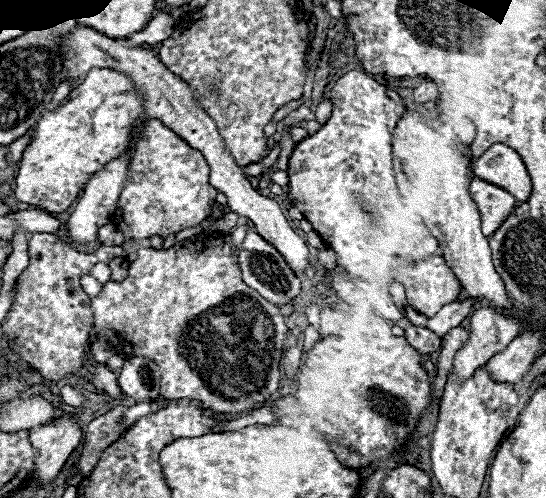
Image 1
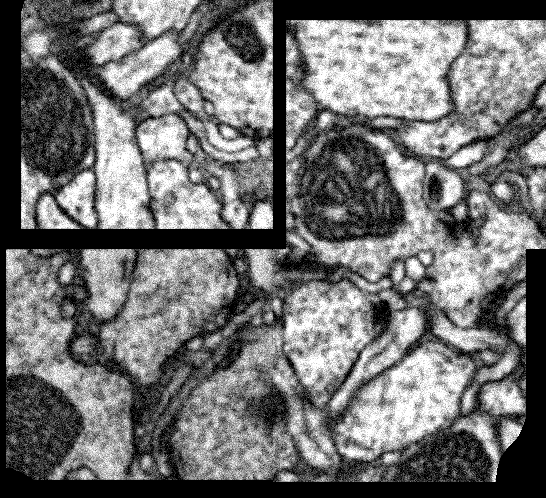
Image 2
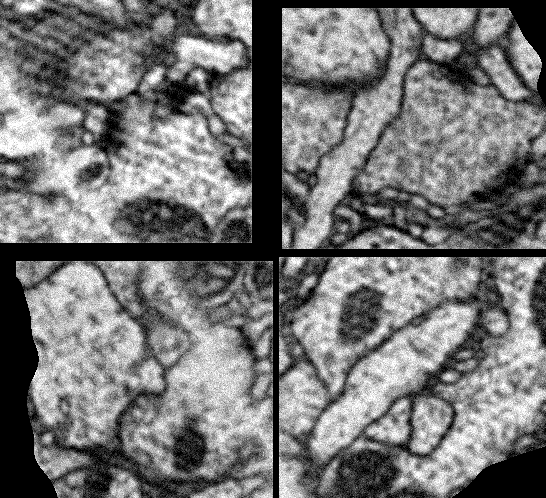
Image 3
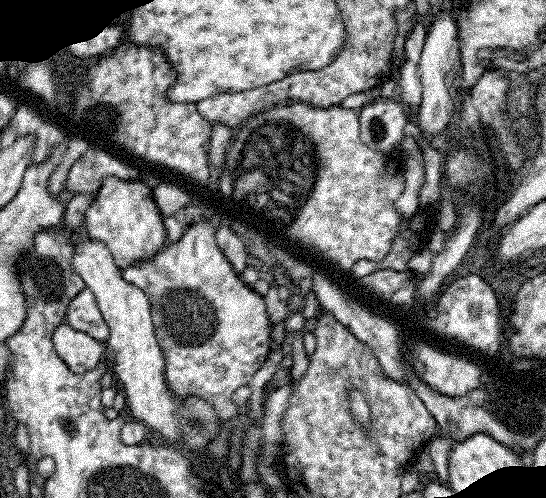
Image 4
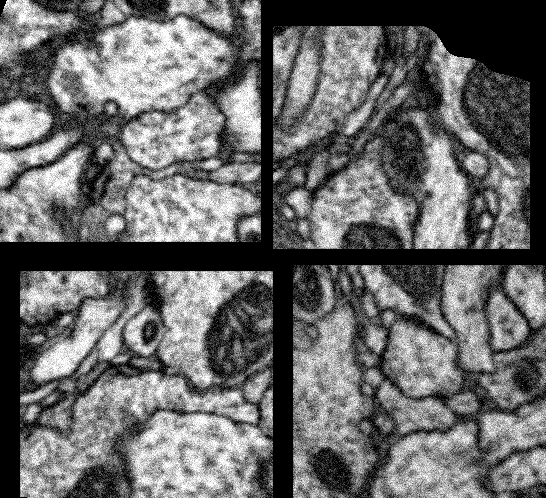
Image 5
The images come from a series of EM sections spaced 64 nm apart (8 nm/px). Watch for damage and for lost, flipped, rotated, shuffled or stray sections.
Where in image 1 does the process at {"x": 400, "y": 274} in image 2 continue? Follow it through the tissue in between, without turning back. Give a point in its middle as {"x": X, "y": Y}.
{"x": 119, "y": 267}

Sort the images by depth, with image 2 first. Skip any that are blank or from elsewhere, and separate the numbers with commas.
2, 1, 3, 4, 5

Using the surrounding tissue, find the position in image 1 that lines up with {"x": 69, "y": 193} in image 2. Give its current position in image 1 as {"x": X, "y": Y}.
{"x": 504, "y": 207}

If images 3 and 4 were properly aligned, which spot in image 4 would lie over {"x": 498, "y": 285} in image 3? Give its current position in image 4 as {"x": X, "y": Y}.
{"x": 163, "y": 442}

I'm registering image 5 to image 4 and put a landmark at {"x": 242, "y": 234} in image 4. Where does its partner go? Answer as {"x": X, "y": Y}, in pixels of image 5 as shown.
{"x": 344, "y": 269}

